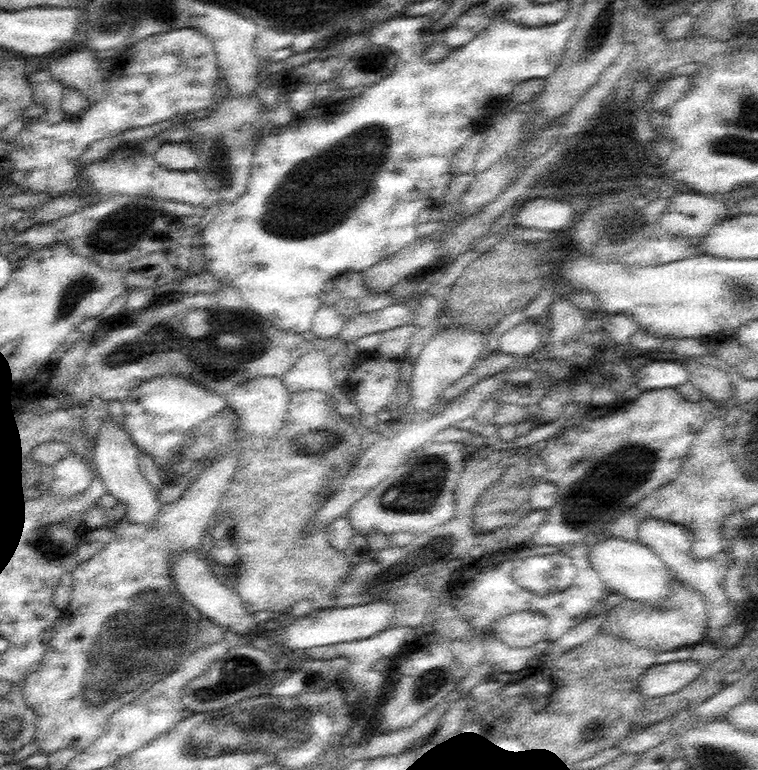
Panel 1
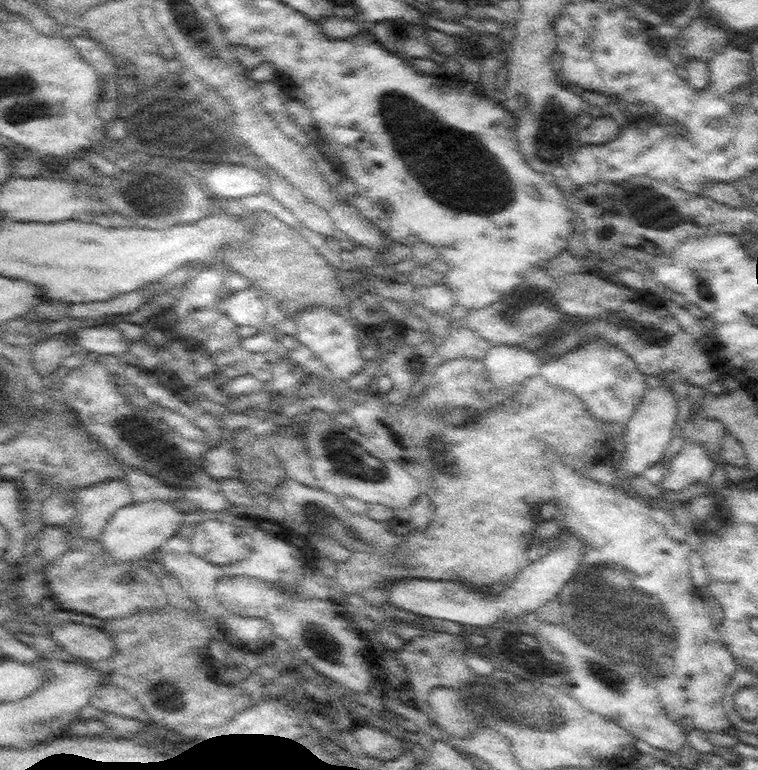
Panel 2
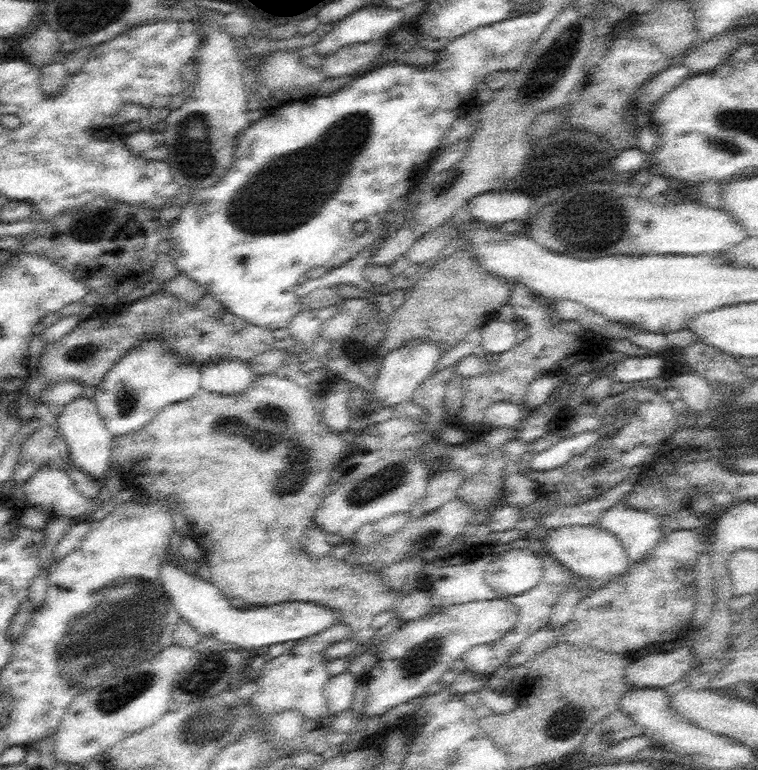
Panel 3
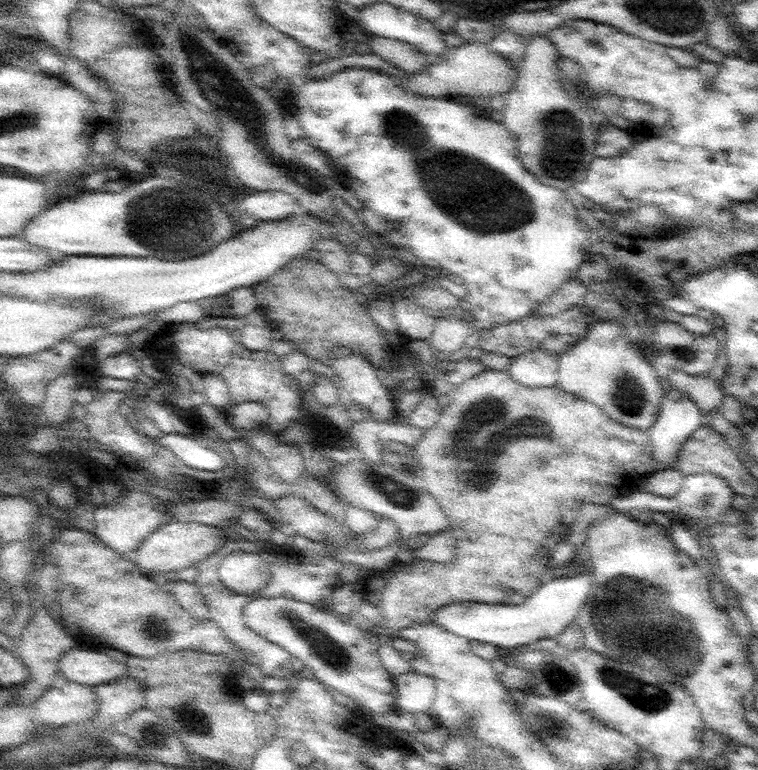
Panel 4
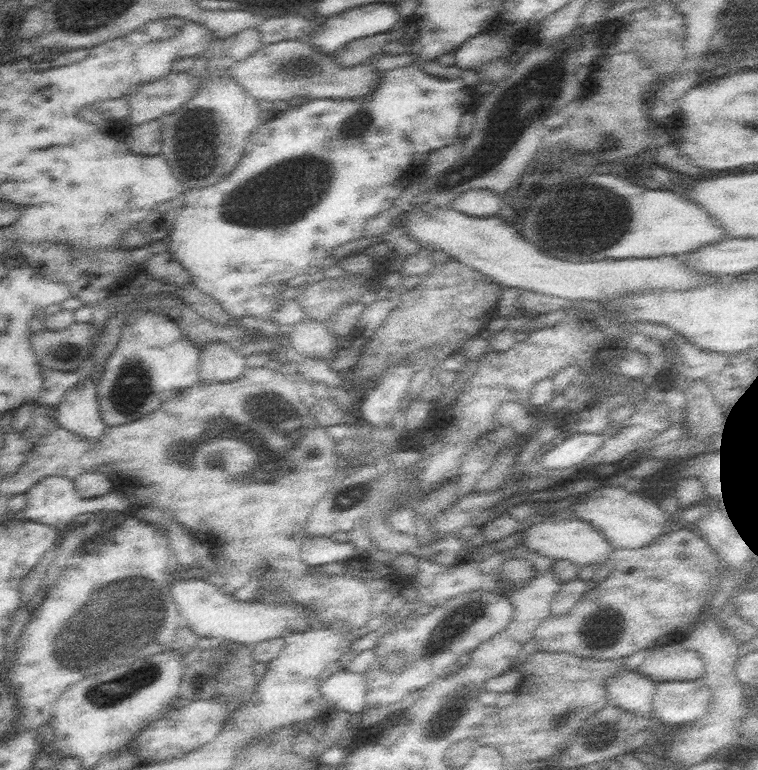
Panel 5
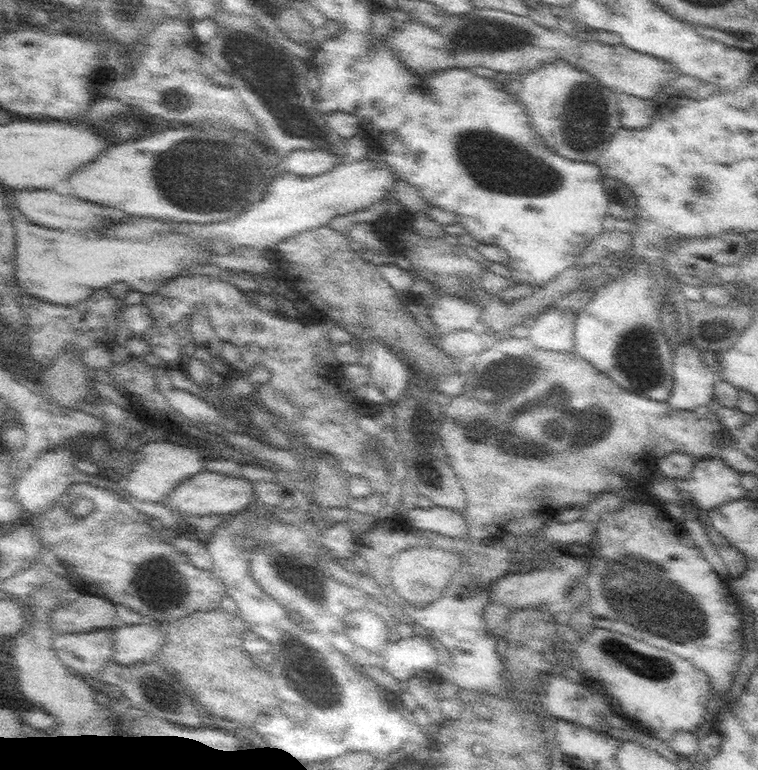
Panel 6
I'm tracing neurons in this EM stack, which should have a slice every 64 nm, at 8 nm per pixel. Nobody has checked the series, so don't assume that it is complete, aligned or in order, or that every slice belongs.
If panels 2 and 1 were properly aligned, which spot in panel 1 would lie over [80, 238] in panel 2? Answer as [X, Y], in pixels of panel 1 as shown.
[689, 273]

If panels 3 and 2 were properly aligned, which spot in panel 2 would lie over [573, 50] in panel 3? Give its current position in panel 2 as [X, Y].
[176, 22]

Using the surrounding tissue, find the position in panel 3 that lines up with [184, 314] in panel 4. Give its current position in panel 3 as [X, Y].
[573, 314]

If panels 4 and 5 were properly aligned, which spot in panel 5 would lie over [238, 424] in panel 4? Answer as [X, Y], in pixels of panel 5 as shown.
[519, 424]

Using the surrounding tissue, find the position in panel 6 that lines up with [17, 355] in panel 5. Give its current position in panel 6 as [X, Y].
[756, 337]

